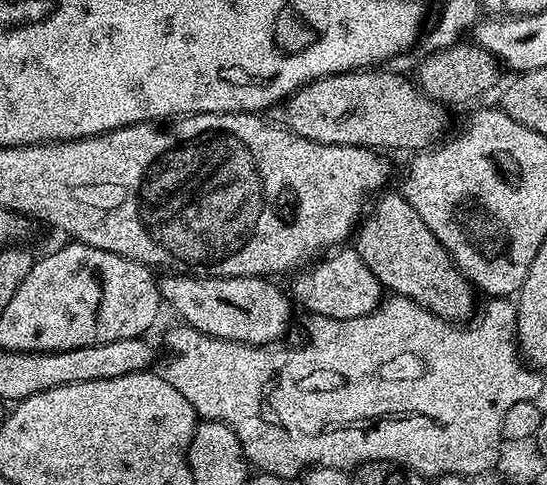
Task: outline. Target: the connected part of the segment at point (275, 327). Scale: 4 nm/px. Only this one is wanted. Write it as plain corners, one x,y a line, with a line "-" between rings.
186,273
163,275
158,278
159,296
180,313
182,320
198,333
216,337
222,341
237,341
241,345
266,345
279,343
287,333
291,321
293,301
267,277
188,277

